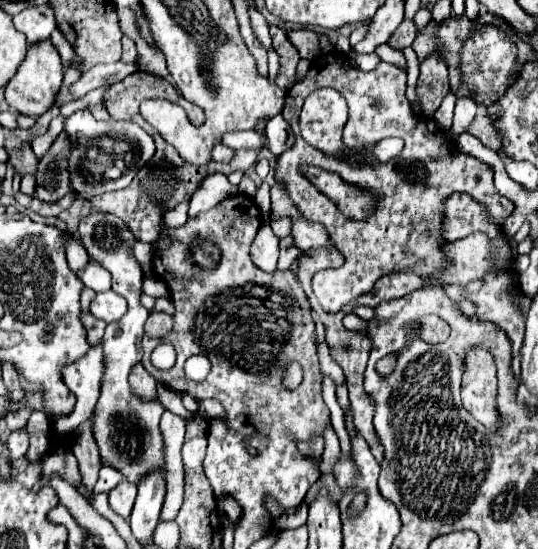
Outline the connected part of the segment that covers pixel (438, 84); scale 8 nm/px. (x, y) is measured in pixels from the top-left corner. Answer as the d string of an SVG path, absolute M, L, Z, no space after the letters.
M432 54L430 58L426 56L420 62L420 78L416 84L416 92L418 92L418 98L422 100L422 108L426 116L432 116L438 110L448 90L450 90L450 84L448 84L446 62L436 54Z

